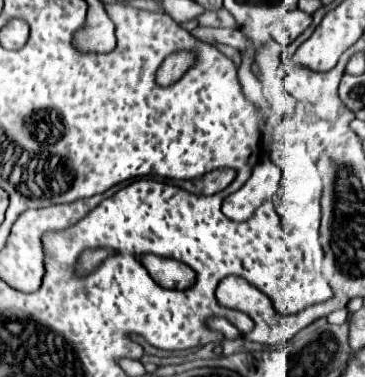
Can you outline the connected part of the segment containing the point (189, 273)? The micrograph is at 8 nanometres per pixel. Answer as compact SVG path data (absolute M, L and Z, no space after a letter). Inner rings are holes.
M139 255L139 261L145 265L149 275L159 283L161 287L167 289L189 289L195 283L195 271L175 259L169 257L159 257L159 255Z

